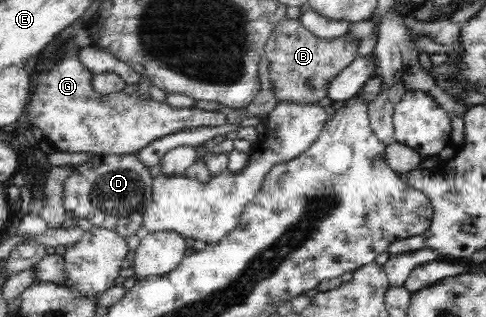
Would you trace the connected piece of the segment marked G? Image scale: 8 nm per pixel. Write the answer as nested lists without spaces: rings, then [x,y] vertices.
[[[80,48],[66,51],[66,55],[56,61],[46,73],[32,75],[32,101],[28,104],[28,123],[45,137],[51,145],[68,153],[102,153],[108,155],[132,155],[154,139],[165,135],[198,127],[216,127],[226,123],[226,114],[220,111],[208,111],[197,107],[172,109],[169,104],[162,105],[156,101],[142,101],[136,93],[124,95],[124,92],[113,94],[99,94],[93,89],[93,75],[81,65]]]

